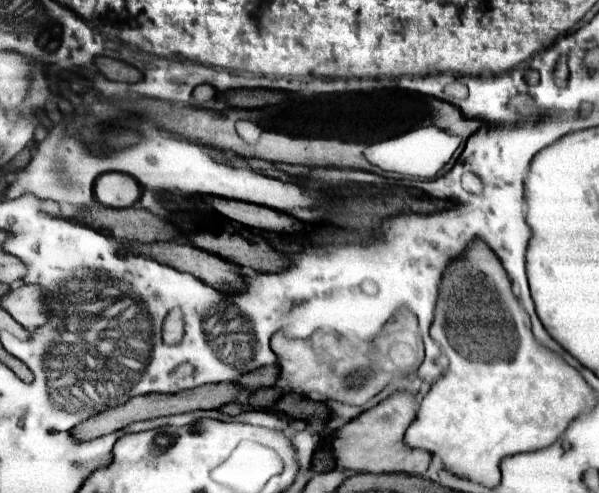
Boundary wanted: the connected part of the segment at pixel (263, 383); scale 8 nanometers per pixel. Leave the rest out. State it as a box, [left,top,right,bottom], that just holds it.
[236,366,278,392]

